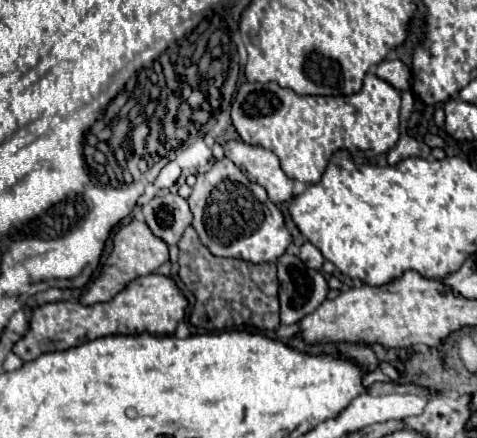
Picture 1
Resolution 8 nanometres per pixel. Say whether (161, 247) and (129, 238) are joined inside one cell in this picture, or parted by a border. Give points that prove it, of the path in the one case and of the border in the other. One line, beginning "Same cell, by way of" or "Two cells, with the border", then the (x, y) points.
Same cell, by way of (146, 239)

